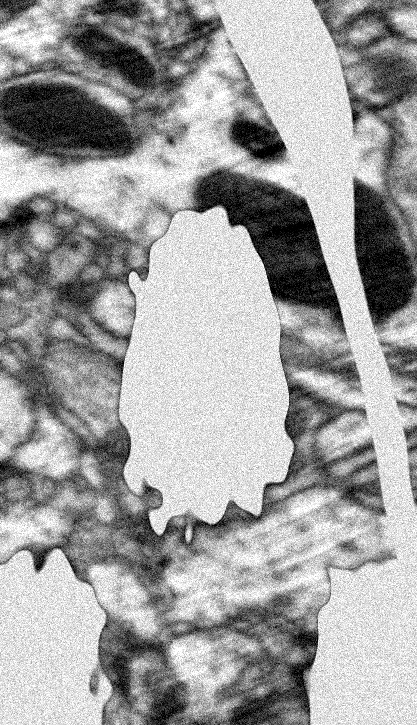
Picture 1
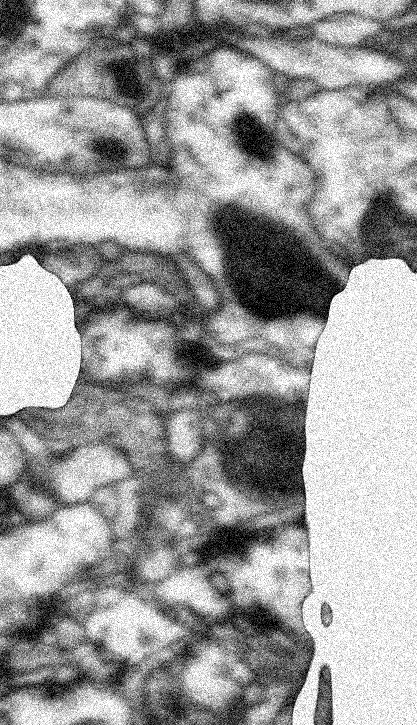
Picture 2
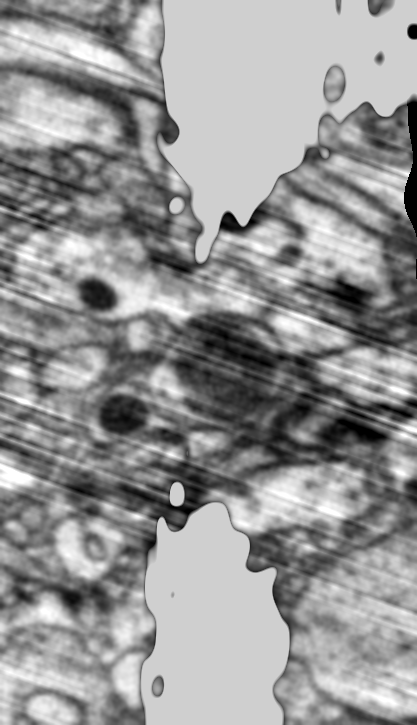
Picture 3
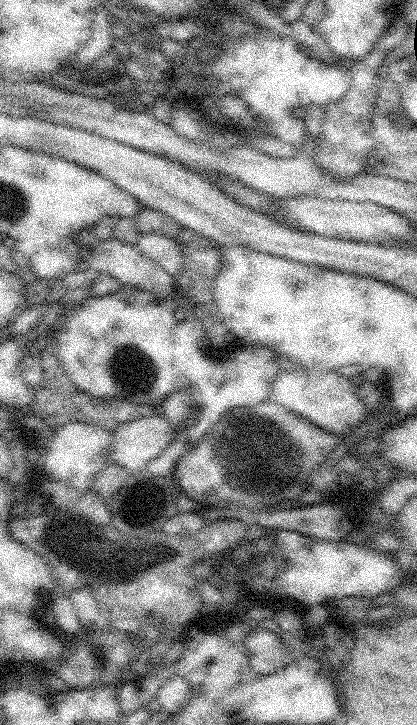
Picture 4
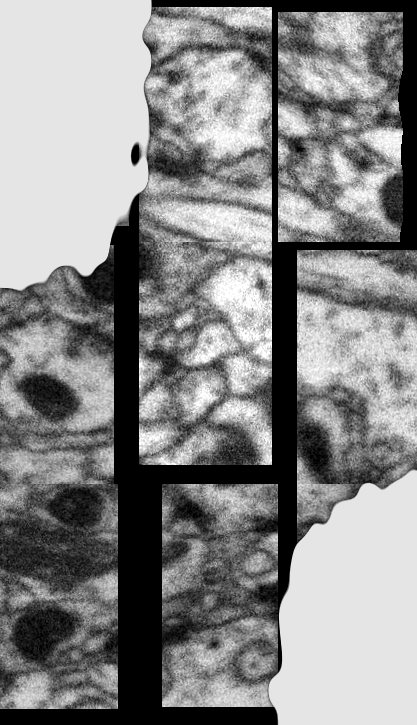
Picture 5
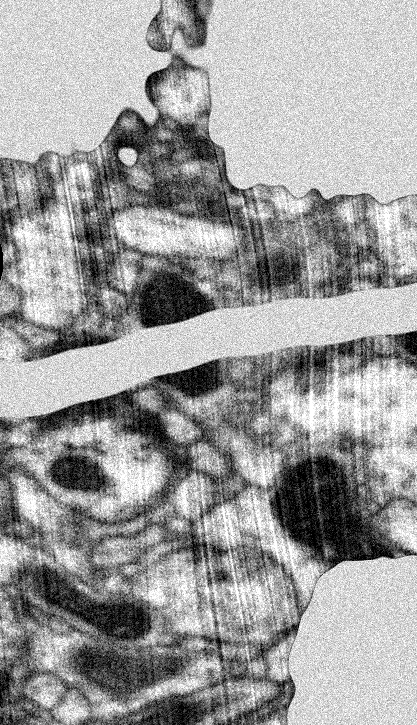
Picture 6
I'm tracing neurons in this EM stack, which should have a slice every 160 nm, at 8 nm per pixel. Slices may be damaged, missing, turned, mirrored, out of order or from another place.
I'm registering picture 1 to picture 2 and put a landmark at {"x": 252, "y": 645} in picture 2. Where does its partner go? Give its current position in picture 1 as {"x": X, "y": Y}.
{"x": 236, "y": 633}

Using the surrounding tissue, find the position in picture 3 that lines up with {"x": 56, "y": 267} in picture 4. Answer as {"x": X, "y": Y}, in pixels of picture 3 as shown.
{"x": 12, "y": 186}

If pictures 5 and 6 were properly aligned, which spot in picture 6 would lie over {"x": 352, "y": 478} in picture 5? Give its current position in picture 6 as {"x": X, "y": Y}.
{"x": 355, "y": 529}

